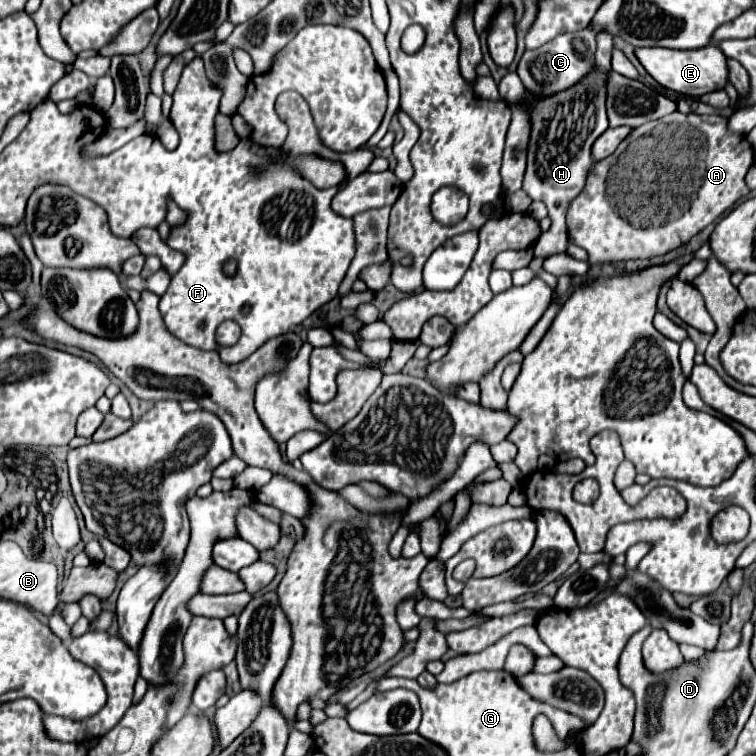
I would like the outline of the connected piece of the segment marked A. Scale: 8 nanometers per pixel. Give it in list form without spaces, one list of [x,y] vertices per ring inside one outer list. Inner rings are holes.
[[[672,112],[664,118],[646,122],[634,128],[614,154],[590,166],[584,190],[570,202],[566,212],[568,242],[584,248],[590,264],[664,256],[704,230],[750,192],[744,176],[752,162],[754,148],[744,136],[728,130],[728,120],[724,116],[712,114],[702,118],[698,114]]]

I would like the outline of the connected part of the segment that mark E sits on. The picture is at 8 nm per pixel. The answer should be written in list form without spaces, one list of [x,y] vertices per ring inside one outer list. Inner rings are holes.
[[[706,46],[704,50],[670,50],[670,48],[636,48],[634,50],[640,64],[646,68],[646,72],[664,88],[674,90],[684,96],[702,96],[714,90],[724,88],[728,82],[728,66],[726,56],[718,46]]]

